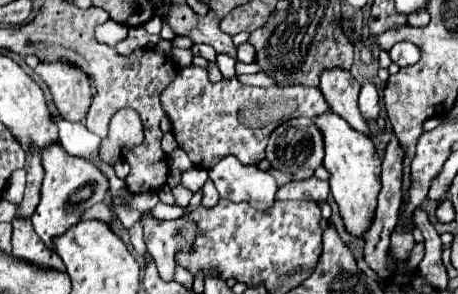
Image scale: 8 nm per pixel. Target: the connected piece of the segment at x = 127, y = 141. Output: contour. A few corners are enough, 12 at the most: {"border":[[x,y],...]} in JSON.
{"border":[[121,109],[101,143],[101,159],[121,159],[121,147],[141,143],[141,121],[133,109]]}

